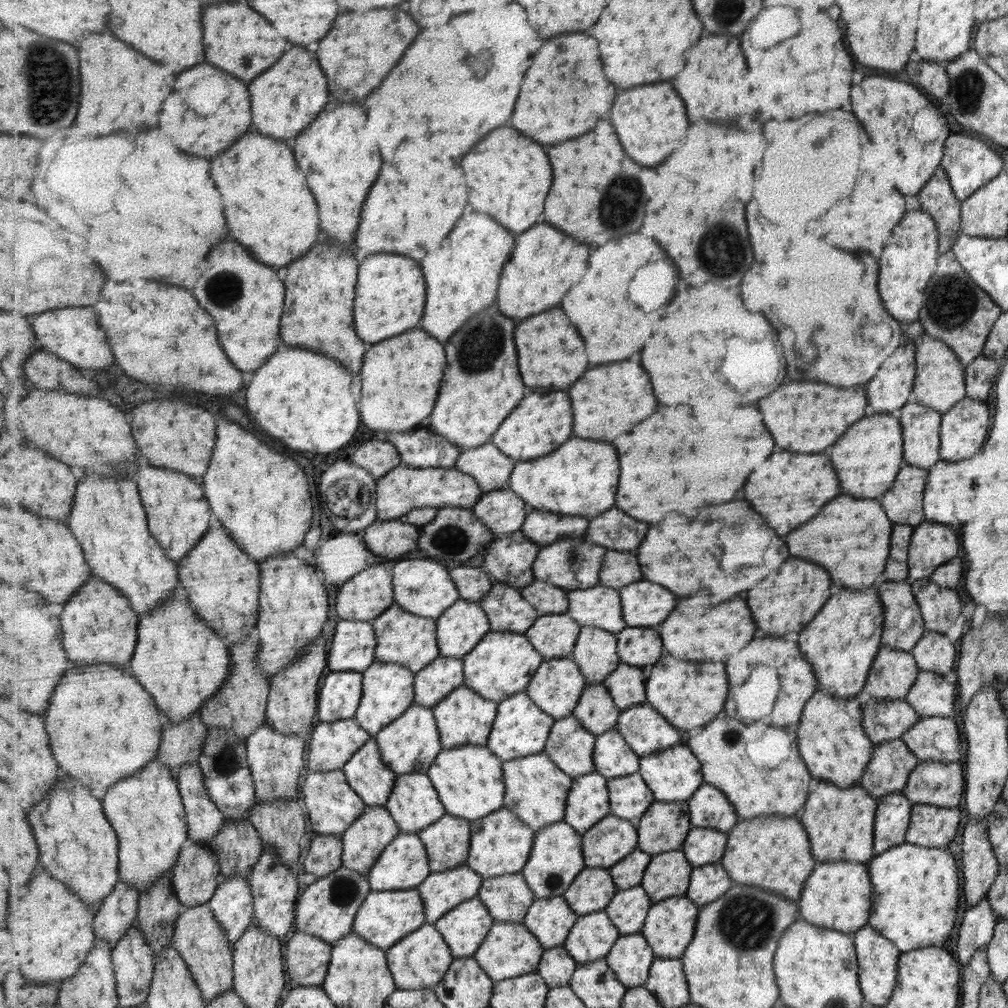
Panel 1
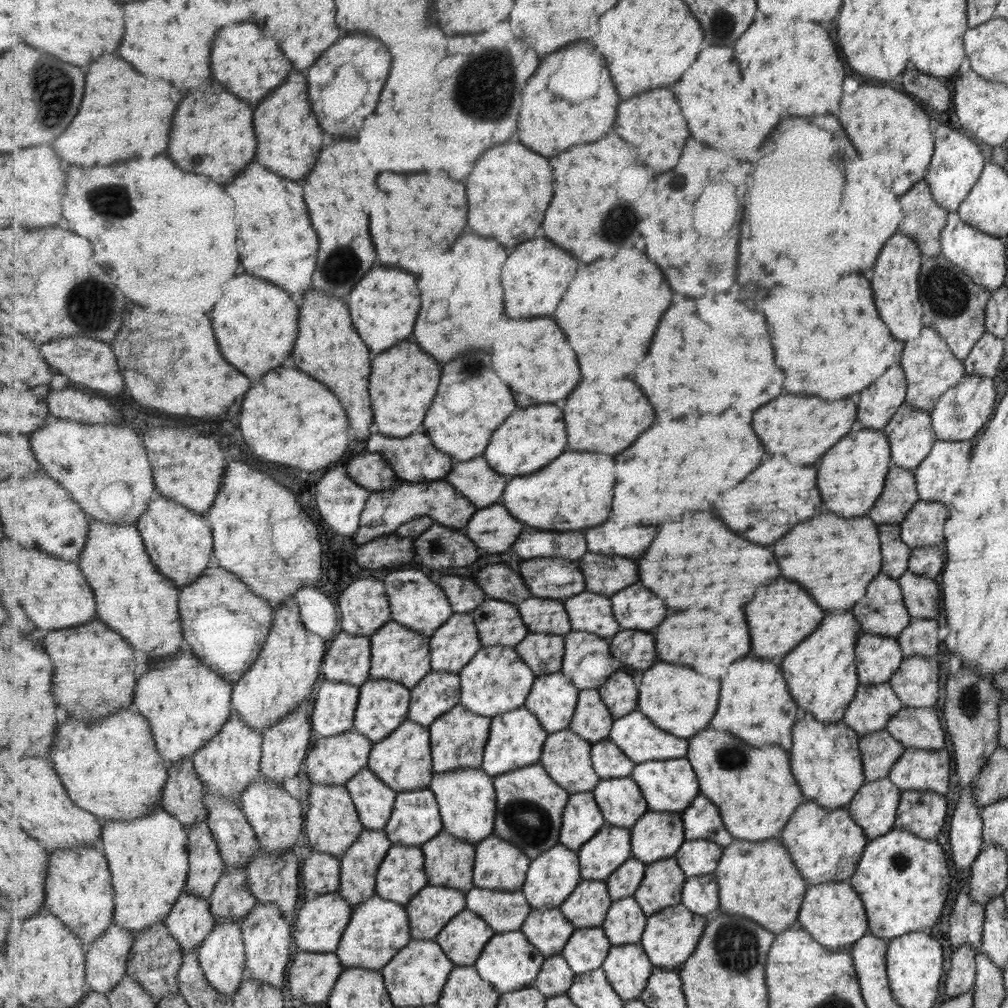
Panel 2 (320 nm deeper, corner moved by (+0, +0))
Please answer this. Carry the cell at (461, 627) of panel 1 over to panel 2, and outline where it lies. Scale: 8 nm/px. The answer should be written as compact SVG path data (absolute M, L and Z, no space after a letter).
M454 613L430 637L432 670L459 675L483 648L472 614Z

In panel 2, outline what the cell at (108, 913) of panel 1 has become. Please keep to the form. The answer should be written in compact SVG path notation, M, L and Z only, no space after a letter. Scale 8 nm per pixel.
M113 923L108 932L87 947L87 987L108 995L124 979L135 942L135 932Z

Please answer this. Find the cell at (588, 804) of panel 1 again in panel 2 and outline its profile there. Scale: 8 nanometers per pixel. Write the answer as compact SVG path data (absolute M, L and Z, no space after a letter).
M593 791L570 795L568 806L564 810L560 843L579 853L581 847L588 843L606 823Z

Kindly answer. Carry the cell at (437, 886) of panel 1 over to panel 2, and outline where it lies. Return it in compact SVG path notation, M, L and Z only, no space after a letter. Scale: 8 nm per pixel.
M428 885L413 897L405 907L409 913L412 938L435 941L448 922L468 908L468 900L465 893L455 888Z

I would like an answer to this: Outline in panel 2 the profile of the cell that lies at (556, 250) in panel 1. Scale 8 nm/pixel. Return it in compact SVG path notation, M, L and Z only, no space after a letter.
M535 238L509 256L501 280L505 280L505 306L511 318L531 318L531 316L545 316L557 310L565 290L569 288L571 280L575 278L579 262L563 248L557 248L547 238Z

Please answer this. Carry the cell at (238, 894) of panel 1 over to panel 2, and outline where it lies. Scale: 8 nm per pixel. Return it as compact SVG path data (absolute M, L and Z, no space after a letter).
M231 921L225 924L216 924L212 934L204 940L197 951L200 955L201 966L204 968L205 976L211 986L221 994L234 997L247 977L246 946L241 922Z

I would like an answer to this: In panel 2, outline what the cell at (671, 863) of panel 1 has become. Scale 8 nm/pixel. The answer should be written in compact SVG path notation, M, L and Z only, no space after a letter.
M675 857L659 860L647 866L645 878L634 896L650 917L664 908L682 903L687 879Z

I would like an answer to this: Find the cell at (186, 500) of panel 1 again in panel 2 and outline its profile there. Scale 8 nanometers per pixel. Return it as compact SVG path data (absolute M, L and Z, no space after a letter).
M159 492L148 511L136 522L153 564L165 576L174 580L180 590L196 582L209 568L209 560L214 553L214 536L212 528L209 528L205 522L209 520L203 515L193 512L185 505L177 504L177 501Z

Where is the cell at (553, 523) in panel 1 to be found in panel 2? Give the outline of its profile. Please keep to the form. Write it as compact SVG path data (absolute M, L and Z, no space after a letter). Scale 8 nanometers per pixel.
M525 530L513 548L524 560L544 557L565 558L577 562L589 552L589 544L583 532Z

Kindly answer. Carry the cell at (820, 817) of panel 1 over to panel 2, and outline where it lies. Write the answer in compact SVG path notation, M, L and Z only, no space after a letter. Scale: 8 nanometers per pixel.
M811 801L801 803L793 820L779 837L789 849L801 876L811 886L850 878L868 841L863 829L848 815L846 808L826 810Z

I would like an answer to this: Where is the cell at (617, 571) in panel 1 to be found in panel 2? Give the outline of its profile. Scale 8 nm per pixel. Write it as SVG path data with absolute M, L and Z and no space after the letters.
M589 552L577 563L581 572L584 572L587 591L612 597L627 586L639 582L637 564L629 558Z

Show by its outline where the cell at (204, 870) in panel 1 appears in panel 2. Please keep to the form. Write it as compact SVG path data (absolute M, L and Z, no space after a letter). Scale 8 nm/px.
M183 892L165 920L169 932L179 942L182 952L198 950L216 926L209 901Z

